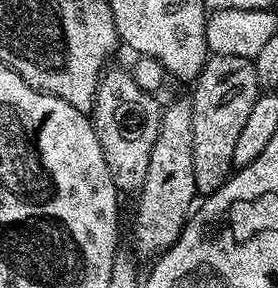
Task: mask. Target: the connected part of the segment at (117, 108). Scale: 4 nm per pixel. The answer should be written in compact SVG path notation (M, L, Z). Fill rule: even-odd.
M106 69L101 76L101 83L97 85L97 95L93 101L91 111L91 121L93 131L99 140L99 148L103 148L103 160L107 160L107 172L111 172L111 180L117 185L118 191L122 195L132 195L140 191L141 186L147 180L147 164L151 164L151 152L155 148L155 136L159 136L161 127L162 103L157 103L158 99L152 94L148 94L139 84L135 84L132 73L128 69L112 70Z

